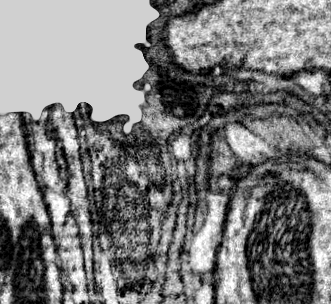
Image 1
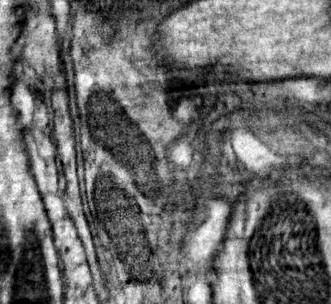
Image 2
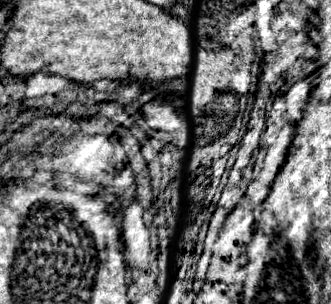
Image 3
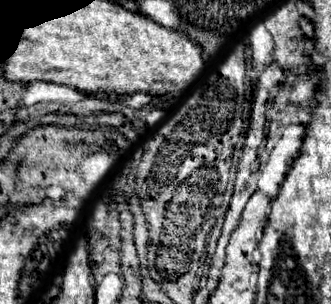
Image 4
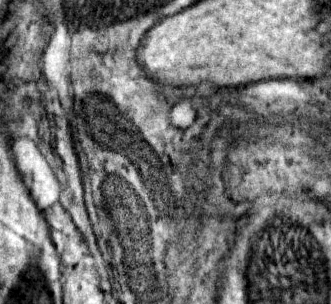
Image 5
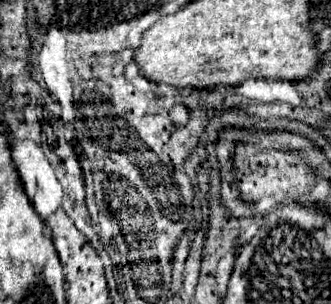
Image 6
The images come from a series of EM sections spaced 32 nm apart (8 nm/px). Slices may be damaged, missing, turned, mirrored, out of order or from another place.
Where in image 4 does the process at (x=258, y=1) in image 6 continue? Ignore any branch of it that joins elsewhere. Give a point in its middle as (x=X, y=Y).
(x=91, y=47)

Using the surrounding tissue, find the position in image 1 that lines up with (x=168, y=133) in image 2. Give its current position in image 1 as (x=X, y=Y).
(x=168, y=129)

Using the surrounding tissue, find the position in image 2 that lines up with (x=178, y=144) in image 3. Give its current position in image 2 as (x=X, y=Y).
(x=173, y=140)

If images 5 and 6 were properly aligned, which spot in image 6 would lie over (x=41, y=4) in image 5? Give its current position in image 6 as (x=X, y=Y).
(x=32, y=6)

